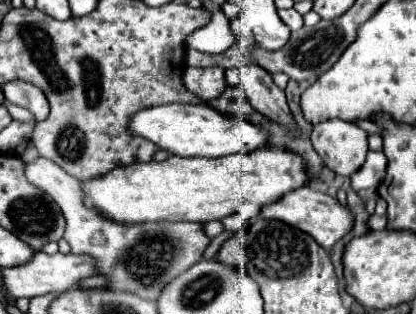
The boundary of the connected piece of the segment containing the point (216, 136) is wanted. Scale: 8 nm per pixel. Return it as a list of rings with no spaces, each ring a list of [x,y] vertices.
[[[207,103],[201,105],[161,105],[161,107],[149,107],[133,115],[129,123],[131,133],[145,137],[153,141],[157,147],[171,151],[179,157],[225,157],[235,153],[249,153],[263,145],[267,145],[269,133],[261,127],[255,127],[253,123],[241,119],[241,117],[229,117],[219,113]]]

